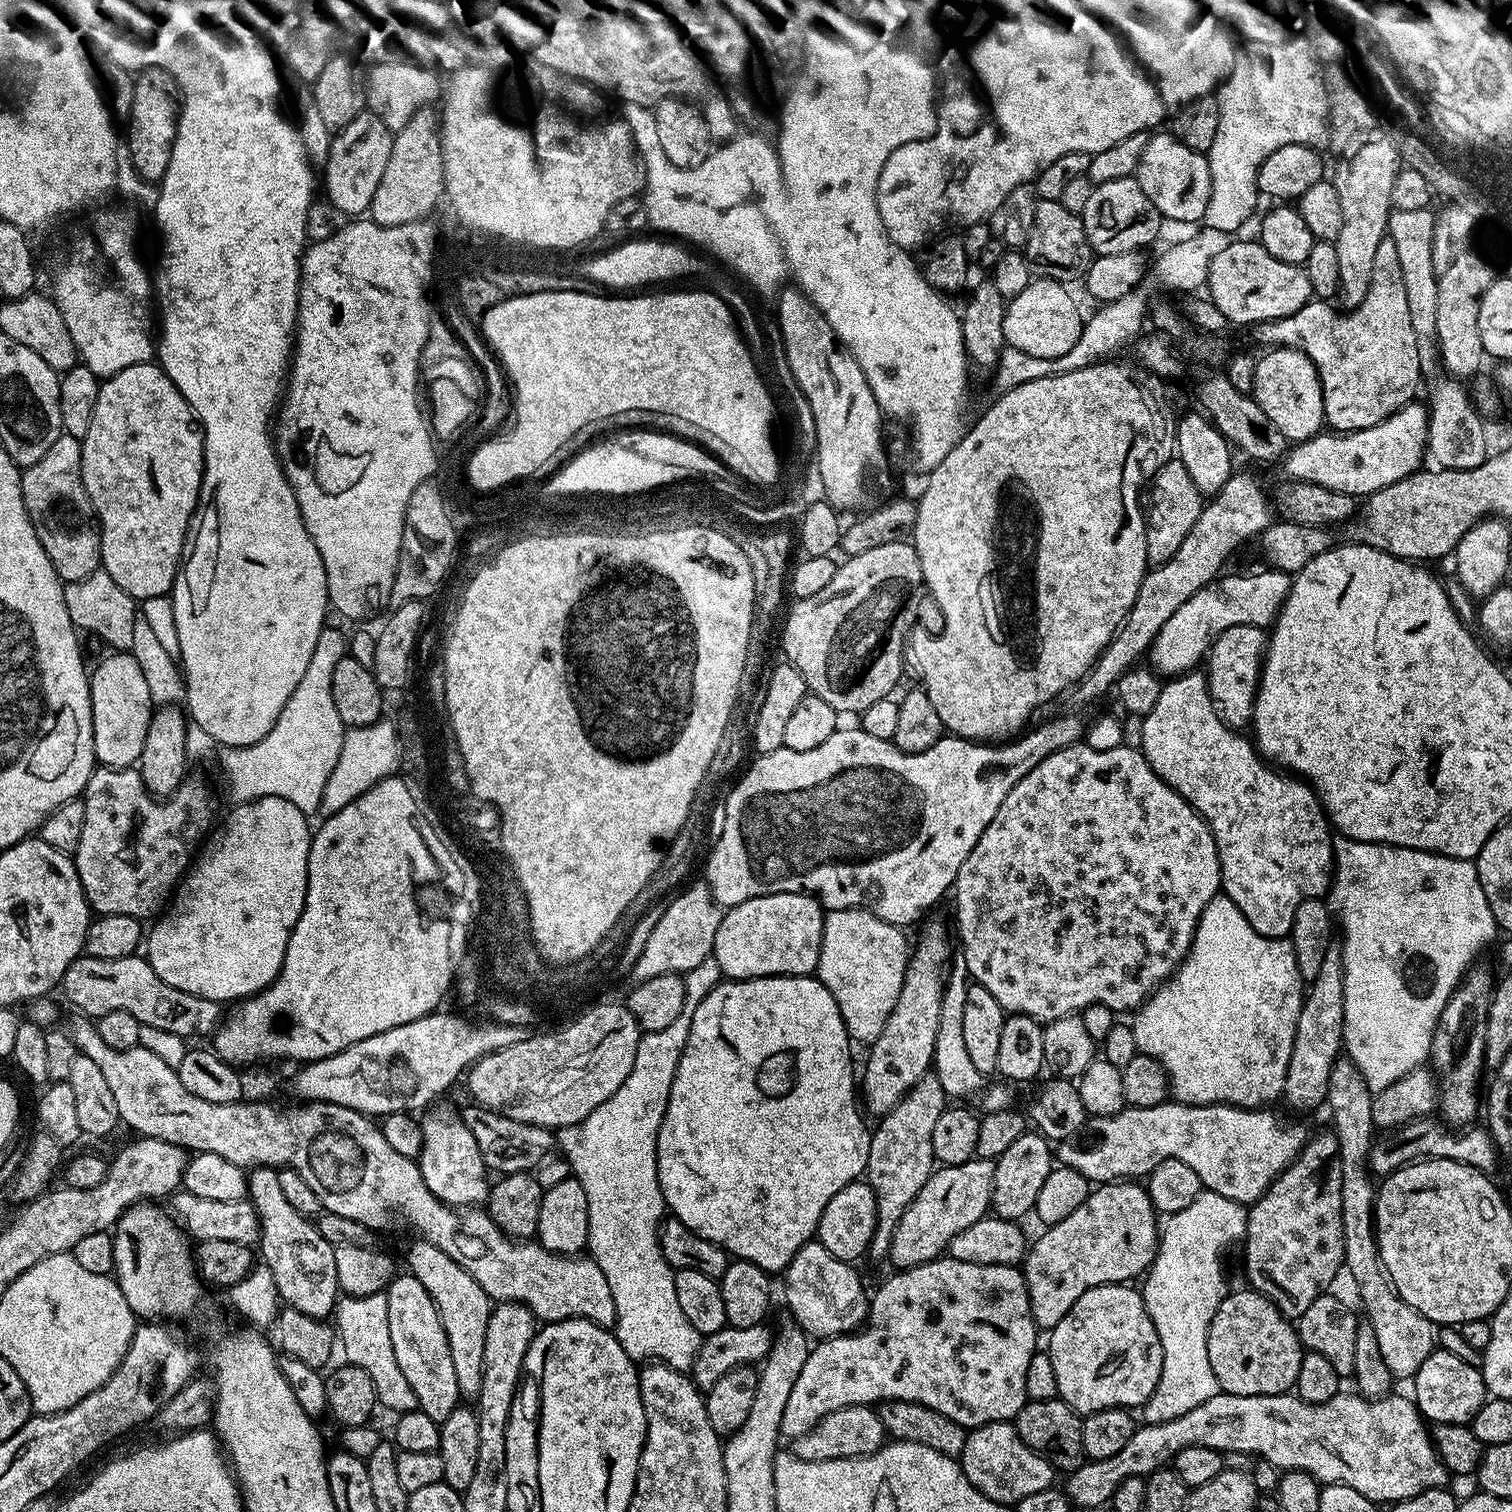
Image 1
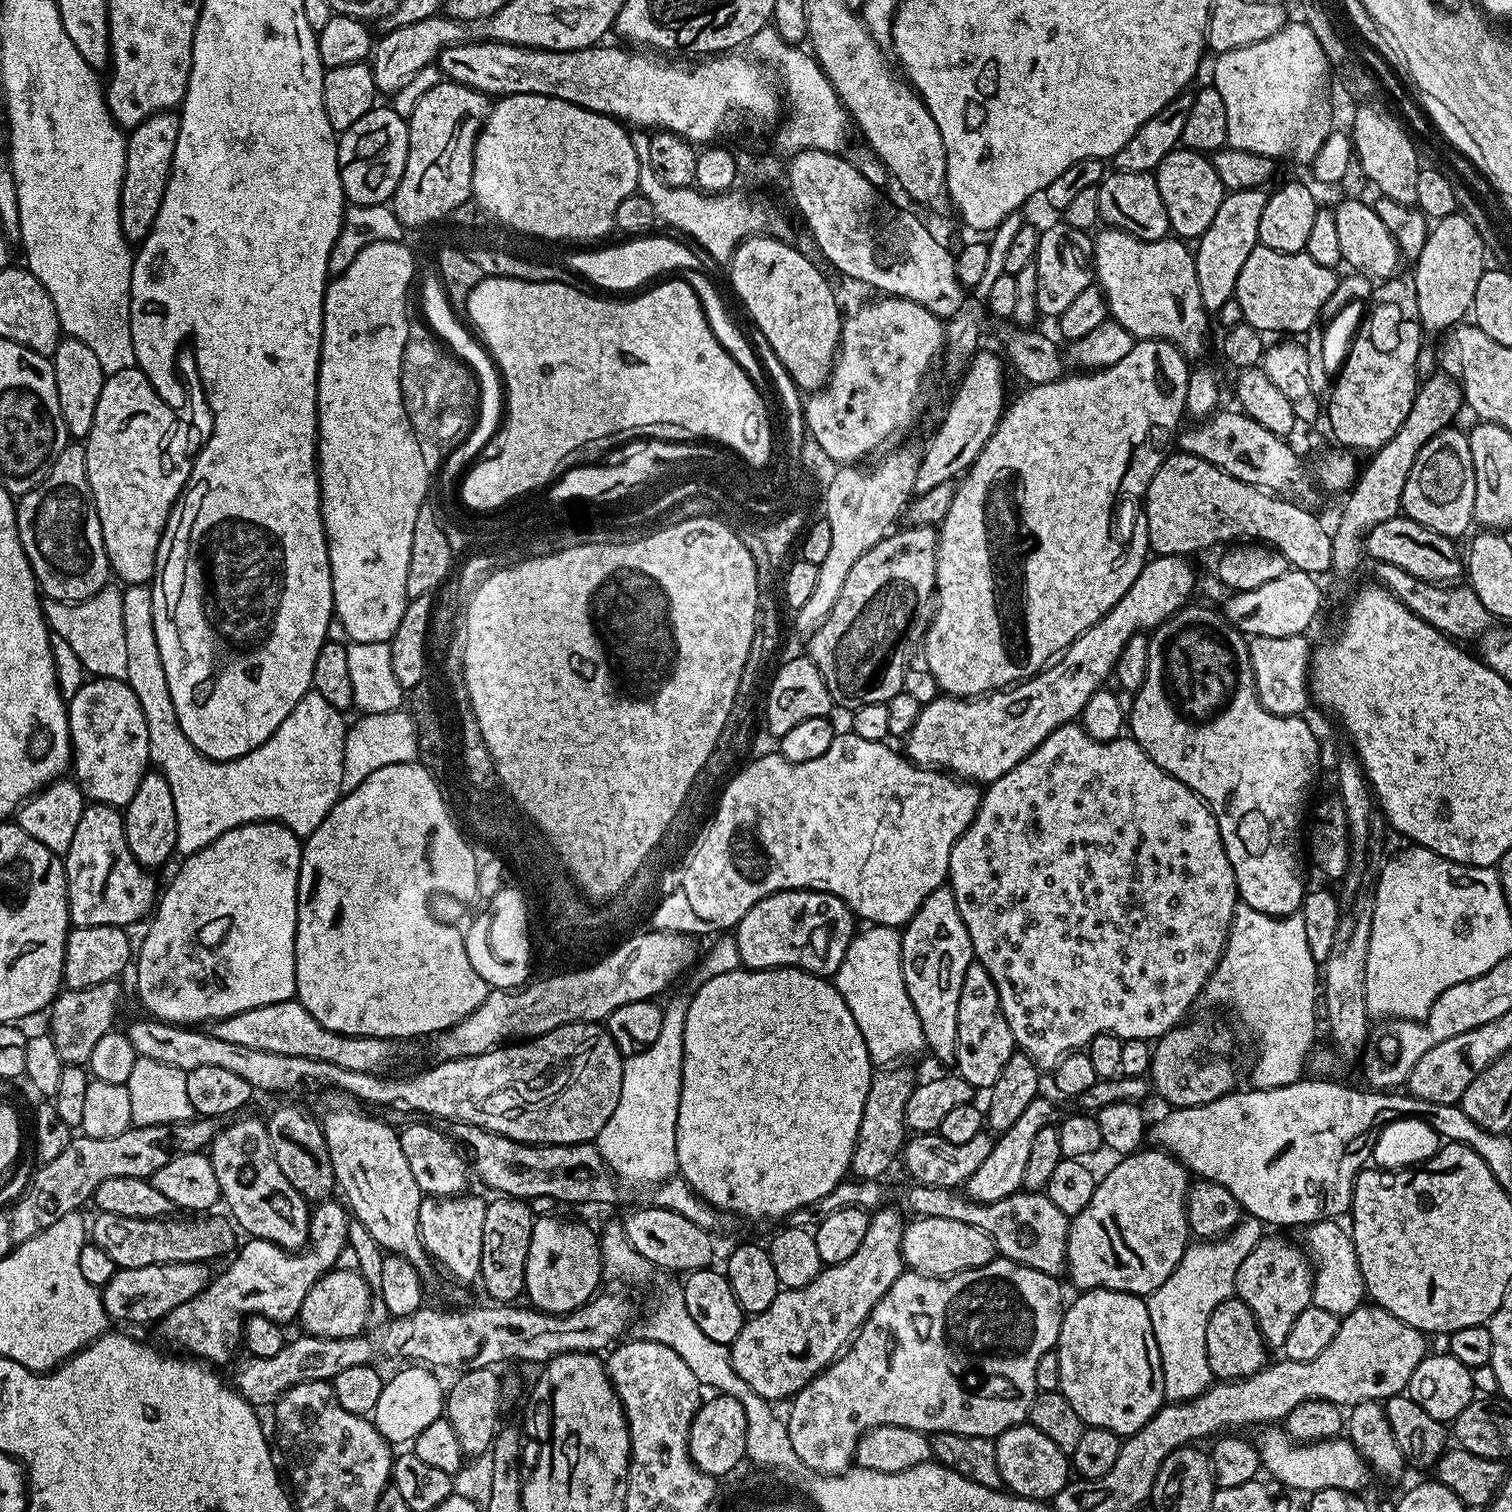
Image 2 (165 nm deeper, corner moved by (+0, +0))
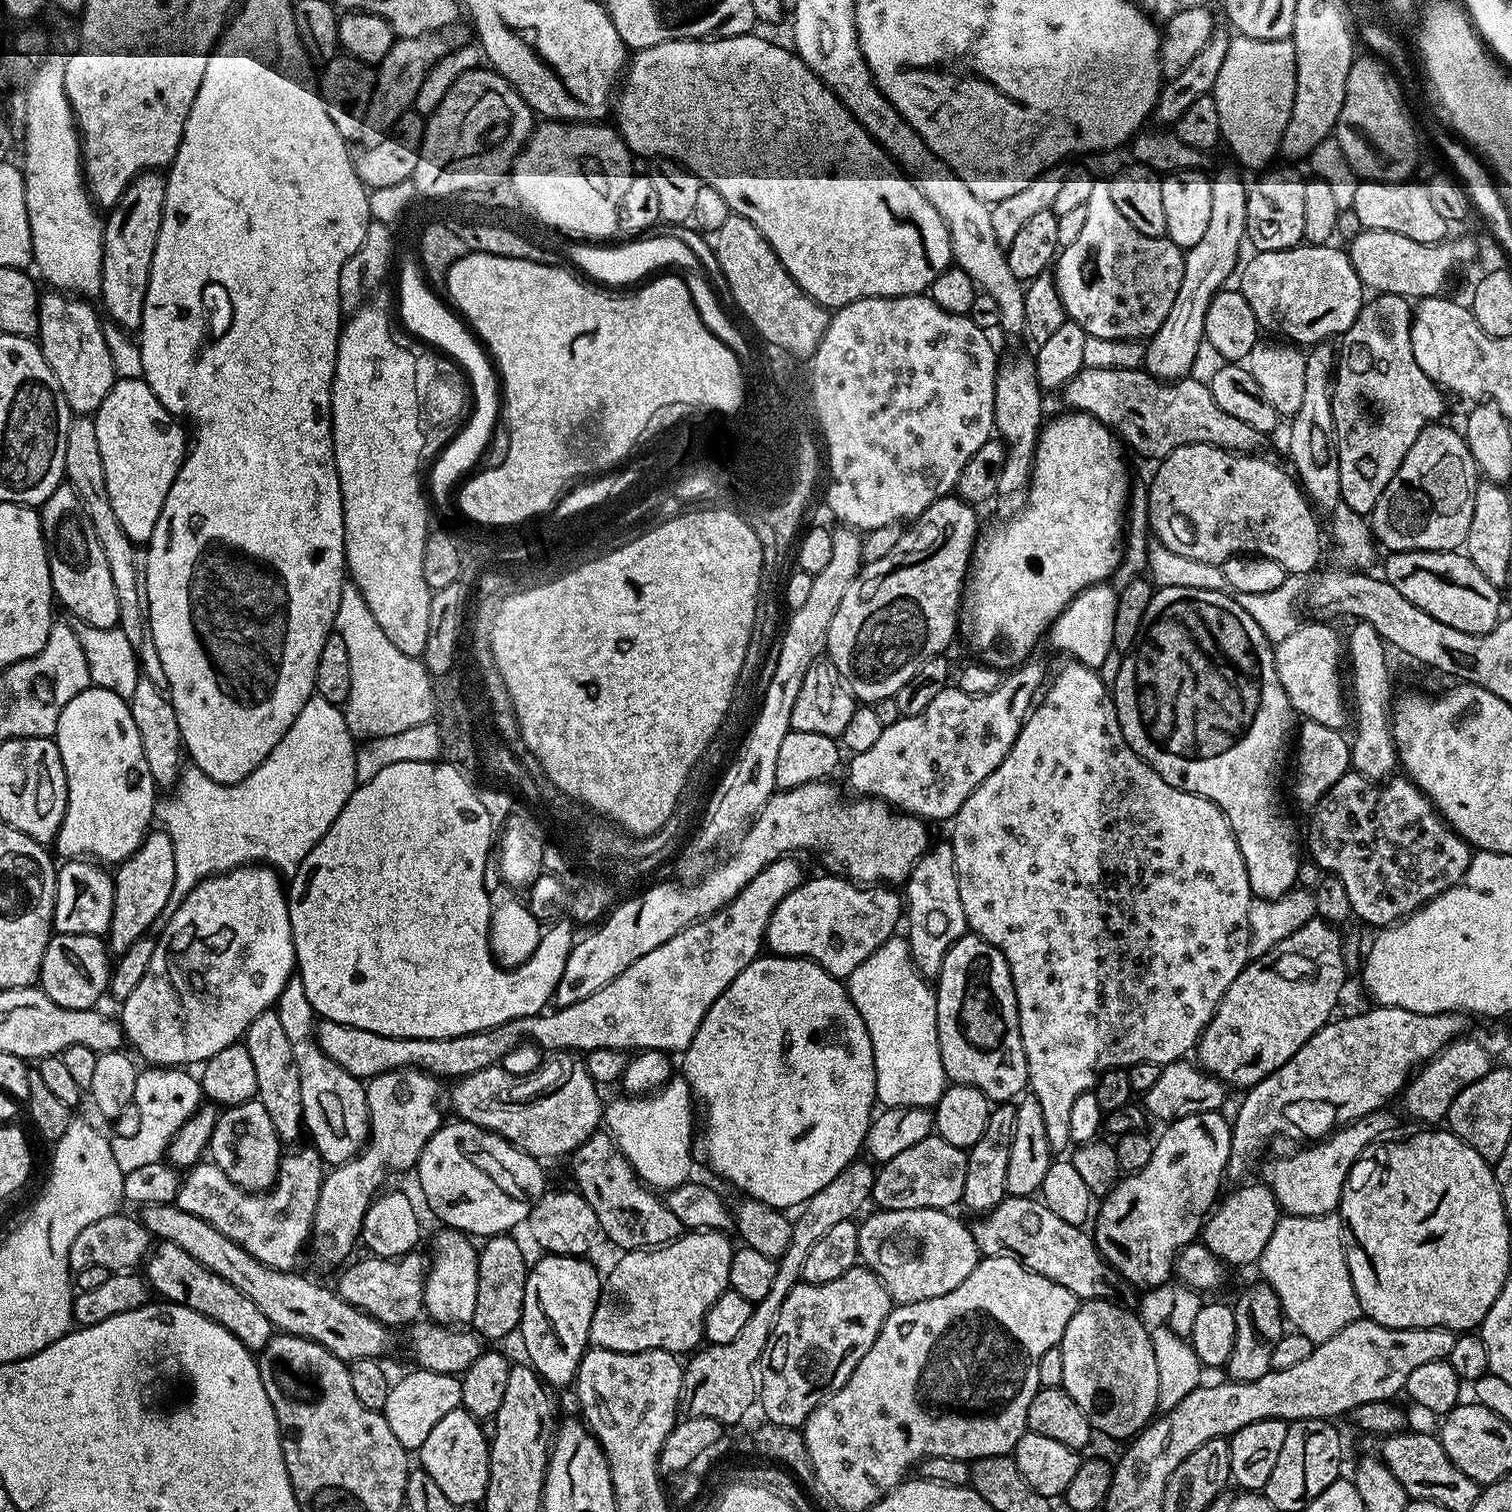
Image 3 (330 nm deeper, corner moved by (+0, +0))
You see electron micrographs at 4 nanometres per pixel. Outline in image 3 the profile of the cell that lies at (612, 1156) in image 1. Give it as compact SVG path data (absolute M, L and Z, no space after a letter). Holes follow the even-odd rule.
M676 1074L661 1088L649 1095L625 1095L625 1100L616 1100L605 1107L602 1117L607 1131L630 1162L636 1175L653 1190L671 1190L689 1183L692 1172L692 1087L683 1075Z

